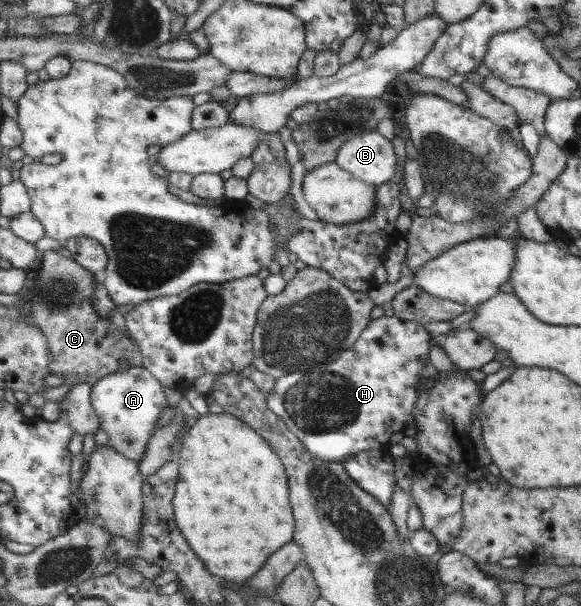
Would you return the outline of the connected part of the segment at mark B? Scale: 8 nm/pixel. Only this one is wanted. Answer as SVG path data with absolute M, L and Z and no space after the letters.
M379 131L349 137L337 151L335 163L359 181L375 186L387 183L397 172L392 140Z

